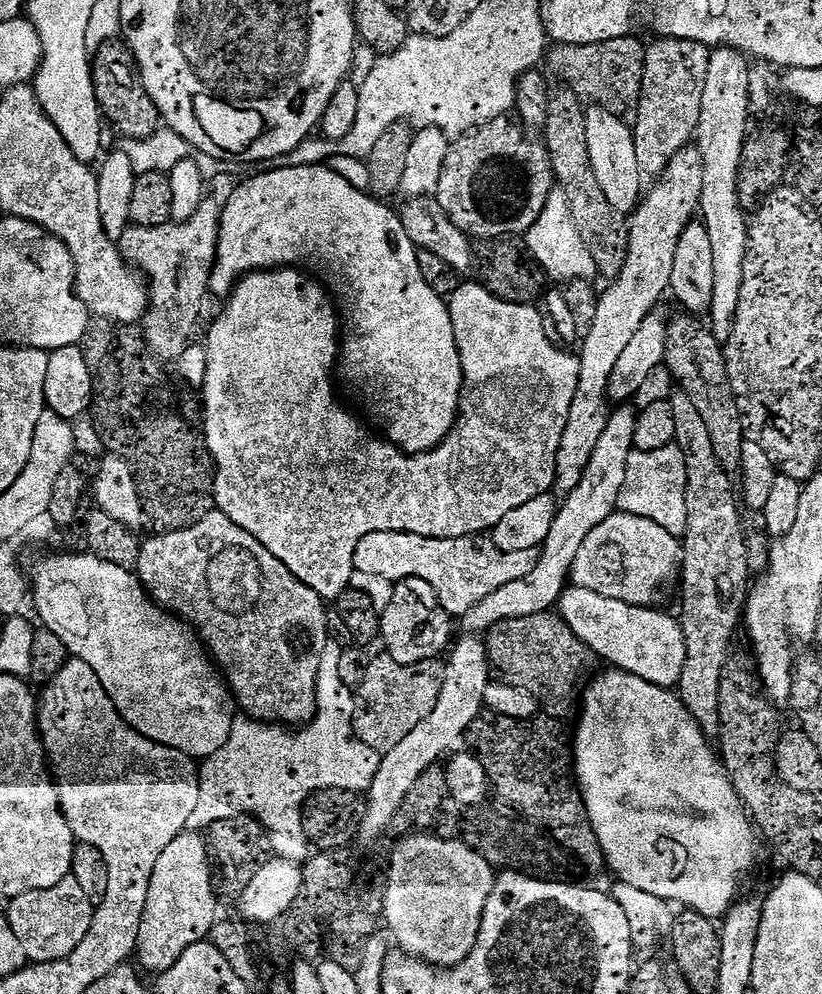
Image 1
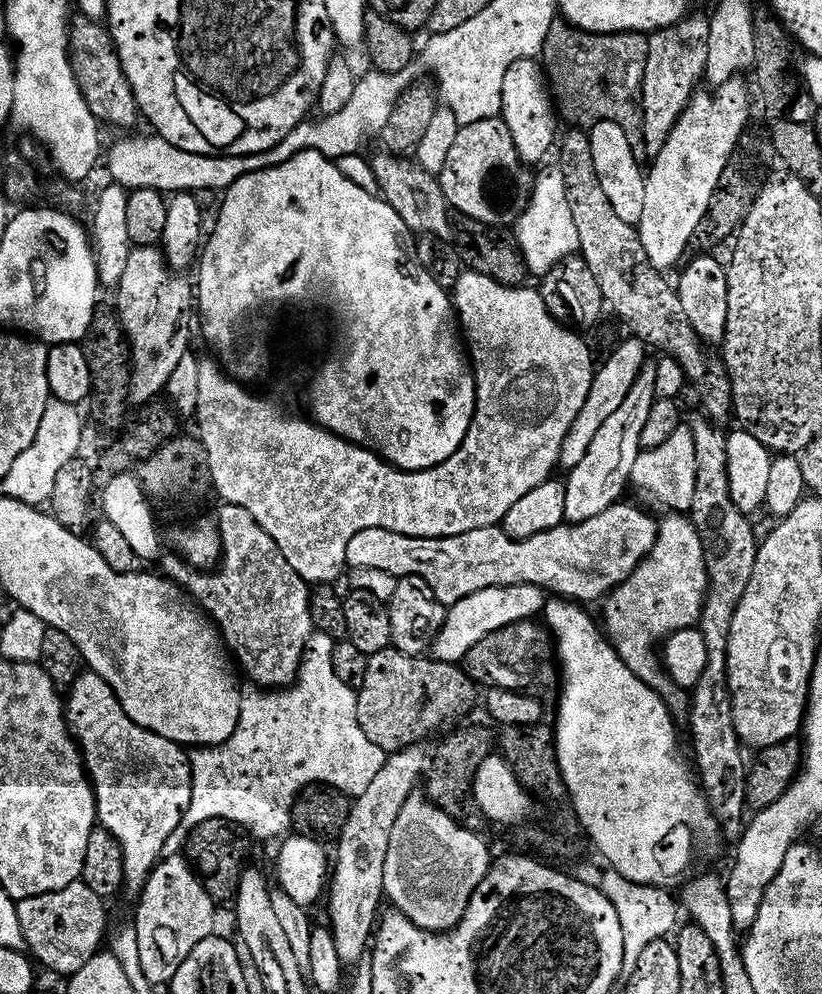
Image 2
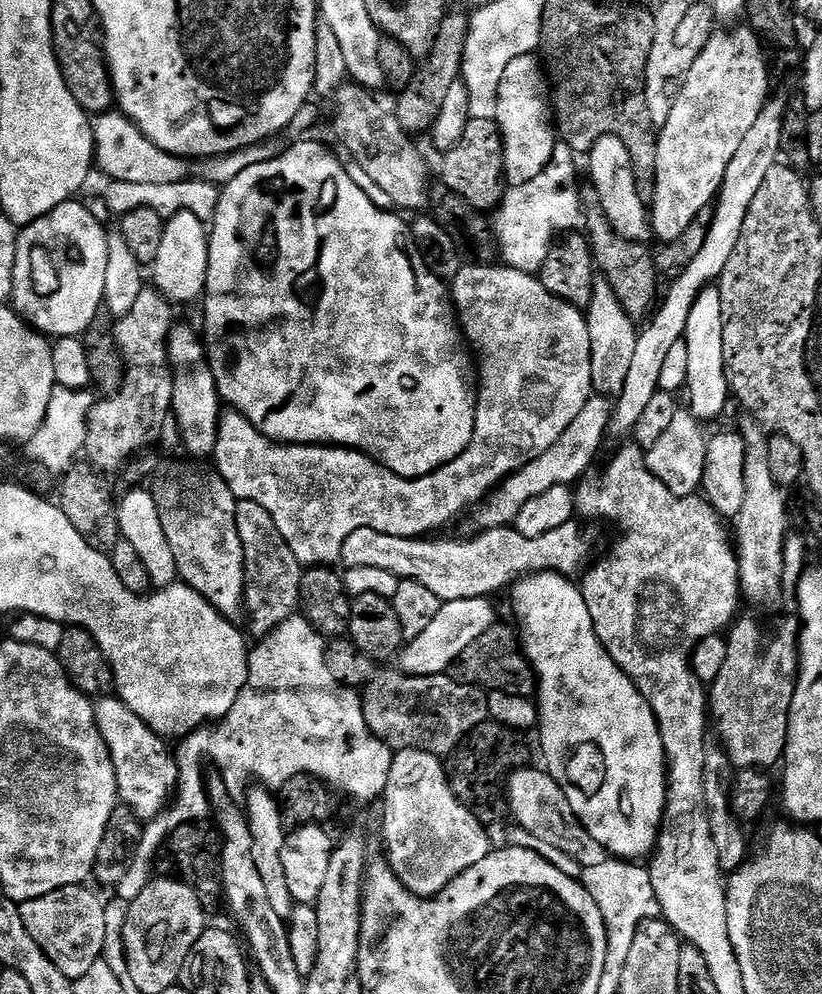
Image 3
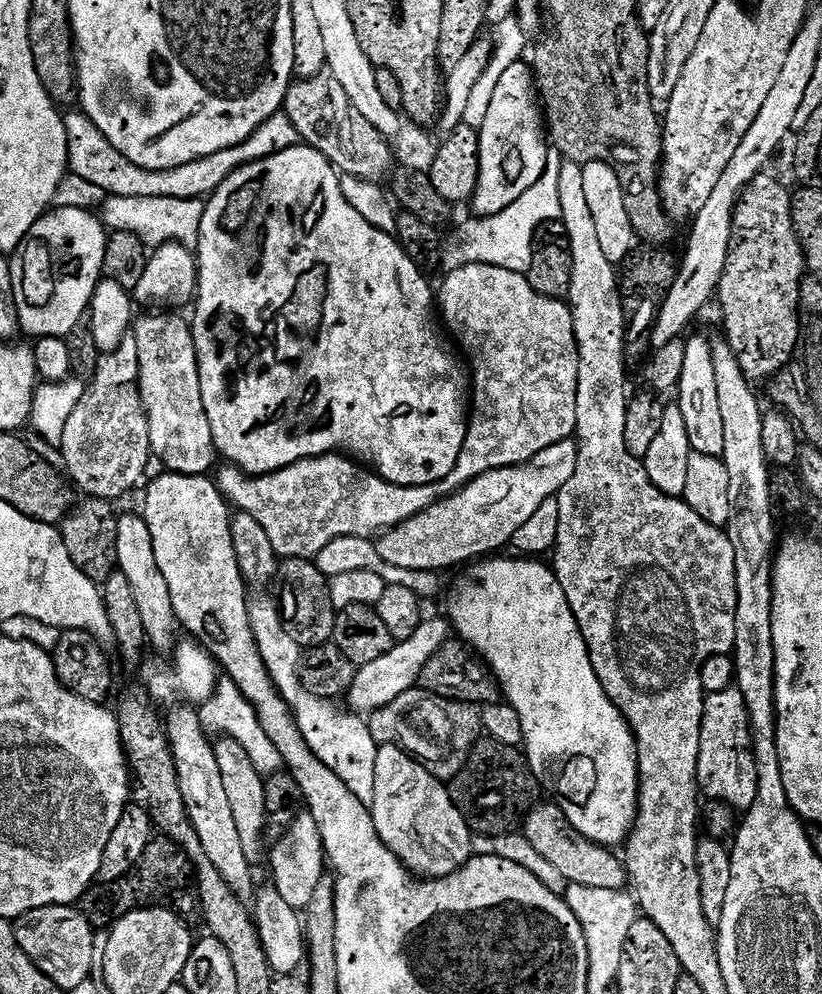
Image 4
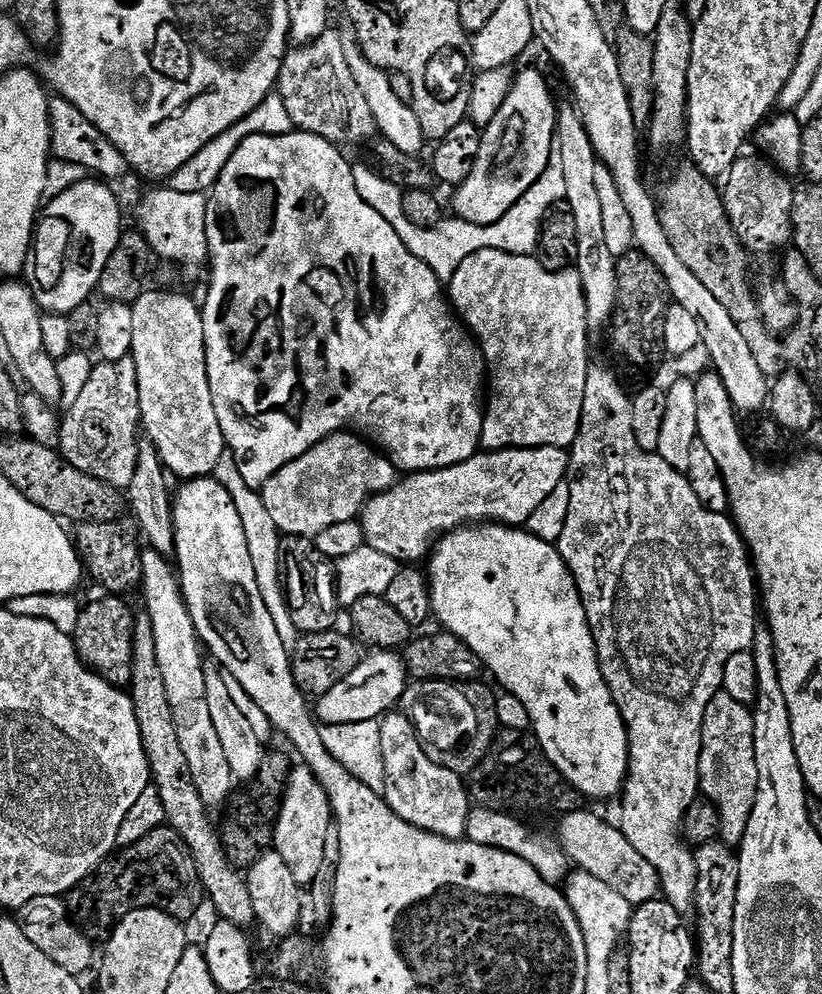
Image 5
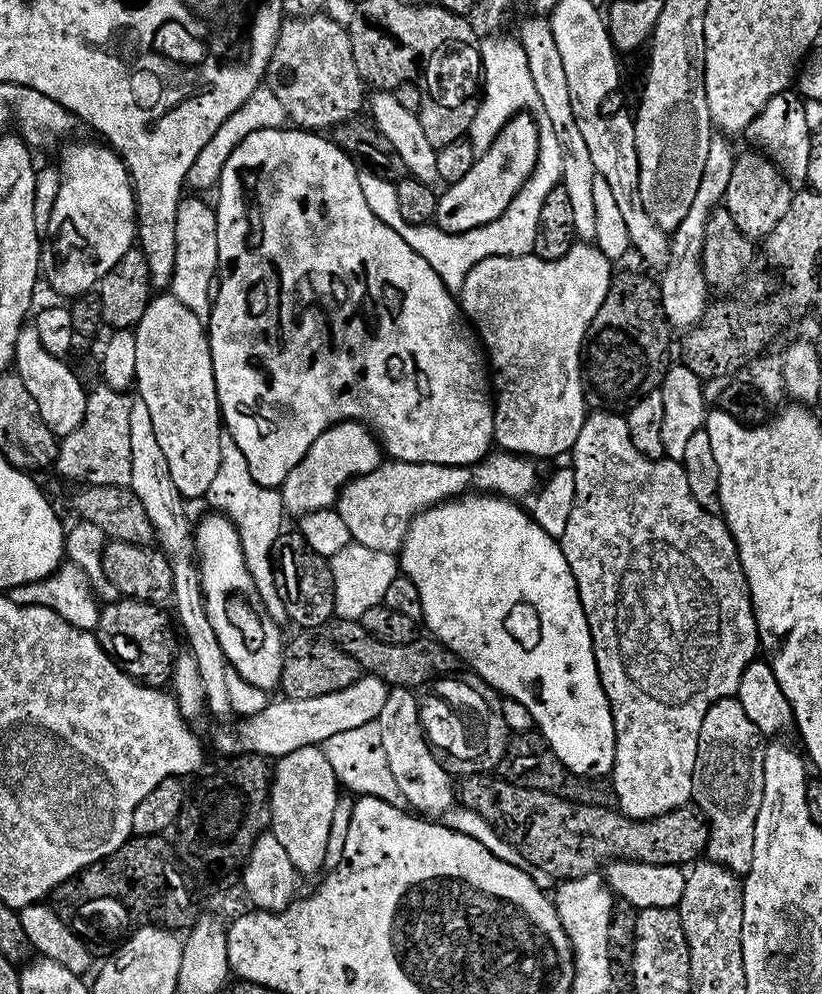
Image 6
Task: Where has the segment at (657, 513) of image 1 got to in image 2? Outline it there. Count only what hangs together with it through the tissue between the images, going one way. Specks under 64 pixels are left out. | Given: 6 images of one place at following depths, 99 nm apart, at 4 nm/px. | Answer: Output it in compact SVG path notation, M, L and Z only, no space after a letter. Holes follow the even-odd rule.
M677 426L666 442L653 449L643 449L638 462L634 462L630 484L633 489L645 492L654 503L669 508L666 509L669 513L691 513L694 490L698 486L698 452L694 450L691 427Z

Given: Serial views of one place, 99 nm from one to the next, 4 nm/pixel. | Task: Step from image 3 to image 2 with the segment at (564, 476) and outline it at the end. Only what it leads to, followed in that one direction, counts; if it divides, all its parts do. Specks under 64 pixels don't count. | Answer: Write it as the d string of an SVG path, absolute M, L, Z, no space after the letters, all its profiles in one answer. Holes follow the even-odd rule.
M635 338L627 339L609 354L608 361L601 368L599 365L595 369L590 394L586 398L586 406L582 406L574 426L570 426L570 434L560 451L559 467L561 469L571 470L574 466L578 466L578 462L582 462L582 458L586 458L586 450L590 450L590 442L594 442L594 434L598 434L598 430L606 422L606 418L610 418L610 414L614 414L614 410L618 410L618 406L622 406L626 394L630 394L630 386L634 386L640 372L646 367L644 341Z

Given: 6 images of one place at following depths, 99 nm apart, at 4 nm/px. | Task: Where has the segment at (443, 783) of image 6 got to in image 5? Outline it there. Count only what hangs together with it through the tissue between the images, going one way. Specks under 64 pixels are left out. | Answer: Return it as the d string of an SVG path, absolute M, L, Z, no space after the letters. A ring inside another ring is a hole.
M393 710L381 721L380 744L386 774L385 800L400 818L427 832L448 840L463 839L467 835L472 802L469 789L463 780L446 768L435 766L423 750L411 717Z

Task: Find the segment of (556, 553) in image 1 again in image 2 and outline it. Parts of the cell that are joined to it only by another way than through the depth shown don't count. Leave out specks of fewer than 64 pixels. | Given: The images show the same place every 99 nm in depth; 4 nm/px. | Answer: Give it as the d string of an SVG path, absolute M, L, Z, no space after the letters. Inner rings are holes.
M646 366L640 376L630 386L630 394L622 401L622 406L606 418L606 422L594 434L594 442L590 442L590 450L586 450L586 458L578 462L568 473L565 483L566 512L565 521L569 524L581 524L584 520L598 518L602 510L610 510L610 506L621 503L624 487L629 487L634 462L638 462L642 447L640 435L651 416L651 408L657 404L655 394L655 367ZM515 584L490 590L478 590L478 594L470 594L470 598L462 598L462 602L448 608L448 617L442 630L432 641L431 659L440 660L443 664L459 665L486 638L486 634L494 634L494 630L502 630L502 626L510 626L519 620L530 620L543 613L546 603L546 592L533 584Z

